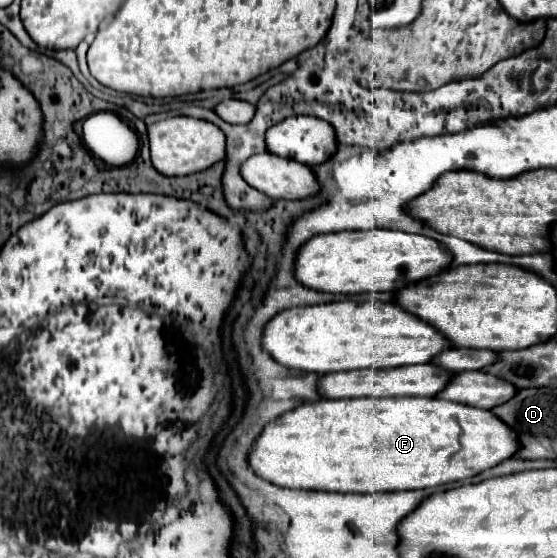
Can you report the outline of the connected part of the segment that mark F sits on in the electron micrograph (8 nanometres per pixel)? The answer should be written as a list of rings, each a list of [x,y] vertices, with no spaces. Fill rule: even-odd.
[[[361,397],[361,399],[323,399],[317,403],[307,403],[301,405],[281,417],[277,417],[275,421],[271,421],[263,433],[257,437],[251,455],[249,455],[249,463],[251,469],[263,477],[265,481],[279,485],[279,487],[287,487],[287,489],[315,489],[315,491],[337,491],[337,493],[379,493],[379,491],[409,491],[409,489],[427,489],[427,487],[439,487],[445,483],[453,483],[453,481],[461,481],[461,479],[469,479],[475,477],[479,473],[483,473],[485,469],[491,469],[503,461],[507,461],[509,457],[513,457],[519,451],[519,437],[515,433],[513,427],[509,427],[507,423],[503,423],[501,419],[495,417],[495,413],[491,411],[483,411],[477,407],[469,407],[469,405],[461,405],[461,403],[453,403],[453,401],[445,401],[439,397],[433,399],[417,399],[417,397],[385,397],[385,399],[373,399],[373,397]]]

